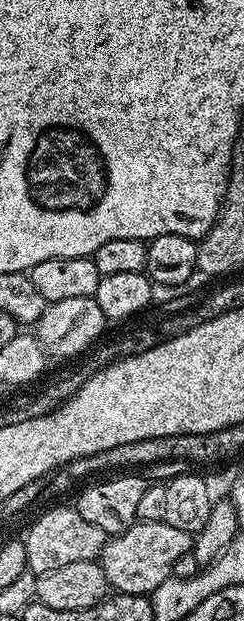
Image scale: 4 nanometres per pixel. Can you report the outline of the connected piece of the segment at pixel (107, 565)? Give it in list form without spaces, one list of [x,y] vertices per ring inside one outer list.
[[[138,520],[125,534],[113,537],[105,545],[98,561],[113,591],[148,596],[154,588],[158,588],[158,584],[162,584],[162,580],[170,577],[175,561],[193,549],[192,542],[193,535],[182,532],[182,528],[174,528],[169,522]]]

